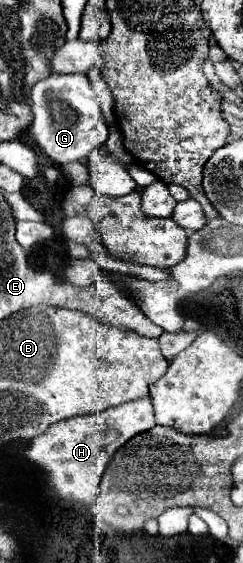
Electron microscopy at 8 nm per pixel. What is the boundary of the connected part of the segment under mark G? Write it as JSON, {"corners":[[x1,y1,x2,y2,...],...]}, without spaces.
{"corners":[[52,73,32,87,32,103,32,137,54,163,66,165,72,161,82,161,92,149,104,147,108,139,108,127,102,117,96,93,90,87,88,75]]}

